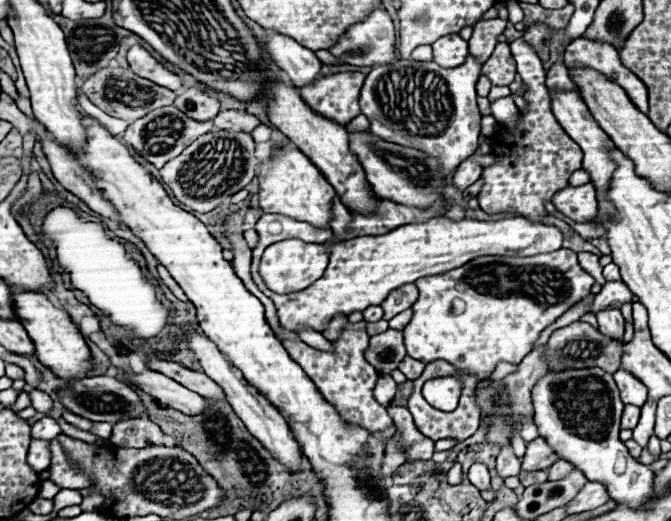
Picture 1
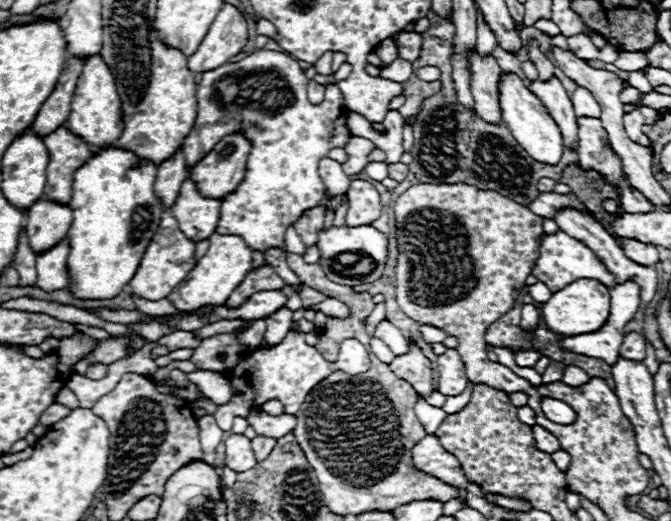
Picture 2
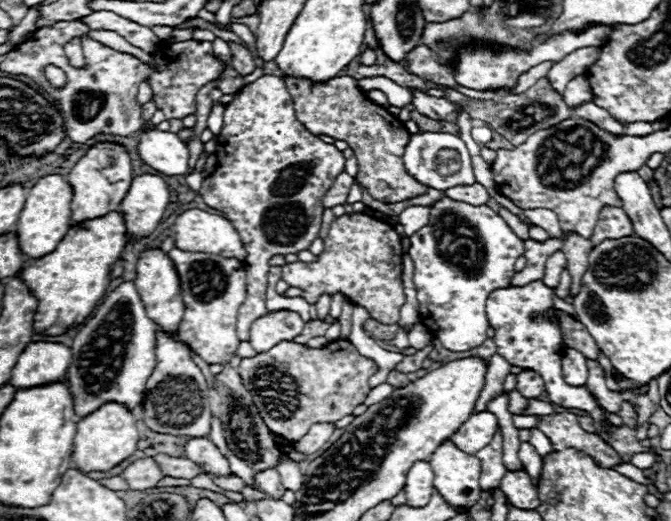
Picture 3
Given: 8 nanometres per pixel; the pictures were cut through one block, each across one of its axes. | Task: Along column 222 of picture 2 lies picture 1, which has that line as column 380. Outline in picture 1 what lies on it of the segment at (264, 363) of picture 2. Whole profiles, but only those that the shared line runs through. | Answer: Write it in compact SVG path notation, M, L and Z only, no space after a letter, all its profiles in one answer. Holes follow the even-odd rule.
M348 322L342 328L340 338L332 342L330 352L316 350L304 344L302 340L282 340L292 360L296 360L296 364L304 368L304 372L316 384L322 398L336 408L336 412L346 424L366 428L368 432L380 432L392 426L392 418L388 416L386 408L380 406L374 398L374 386L378 382L380 372L372 368L364 358L364 352L368 350L368 342L370 342L370 336L366 334L366 322L358 322L358 324Z

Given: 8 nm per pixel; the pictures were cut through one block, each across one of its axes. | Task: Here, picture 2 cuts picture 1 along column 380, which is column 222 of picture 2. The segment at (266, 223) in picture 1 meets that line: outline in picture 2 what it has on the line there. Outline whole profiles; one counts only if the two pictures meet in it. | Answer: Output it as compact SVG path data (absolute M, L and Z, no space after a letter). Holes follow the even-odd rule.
M212 234L208 252L198 260L188 278L172 290L172 296L168 296L168 300L180 312L190 312L192 308L200 308L200 304L224 304L224 300L228 300L228 294L240 284L240 280L244 280L250 268L252 268L252 250L240 236Z

